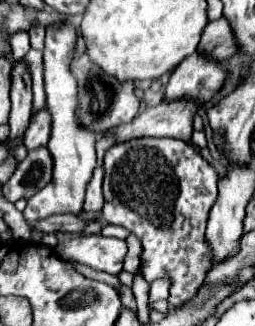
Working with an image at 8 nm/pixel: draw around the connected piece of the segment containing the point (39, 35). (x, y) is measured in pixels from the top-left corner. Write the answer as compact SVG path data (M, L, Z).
M31 26L31 28L29 28L29 38L31 38L31 48L35 48L35 50L43 50L45 28L43 28L43 26Z

